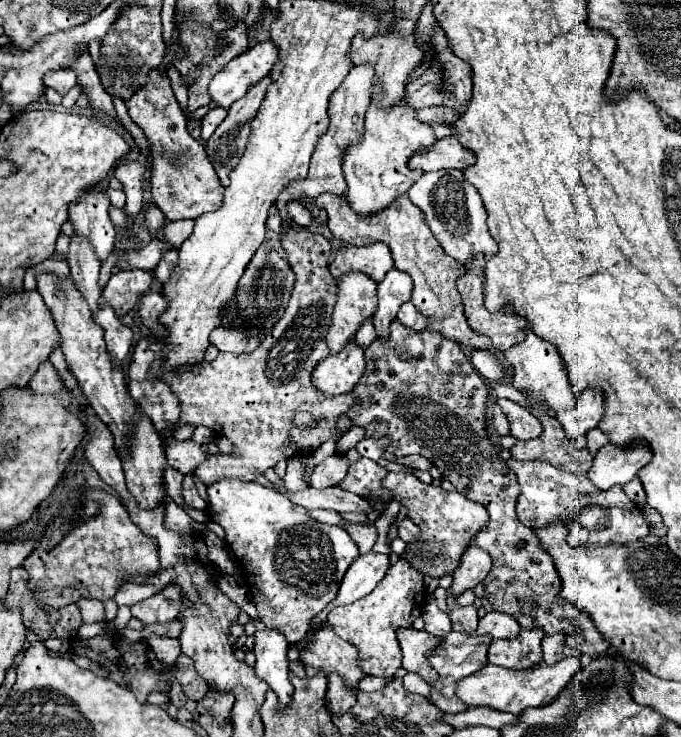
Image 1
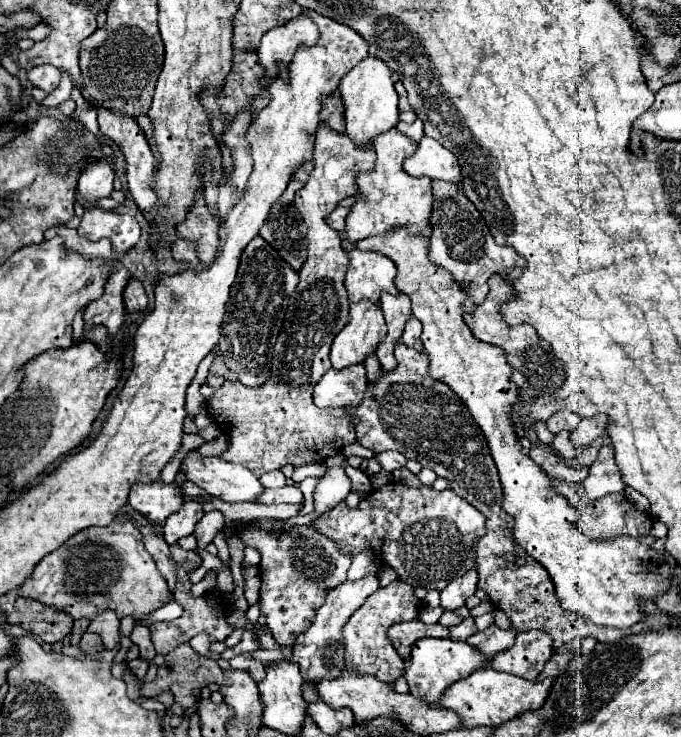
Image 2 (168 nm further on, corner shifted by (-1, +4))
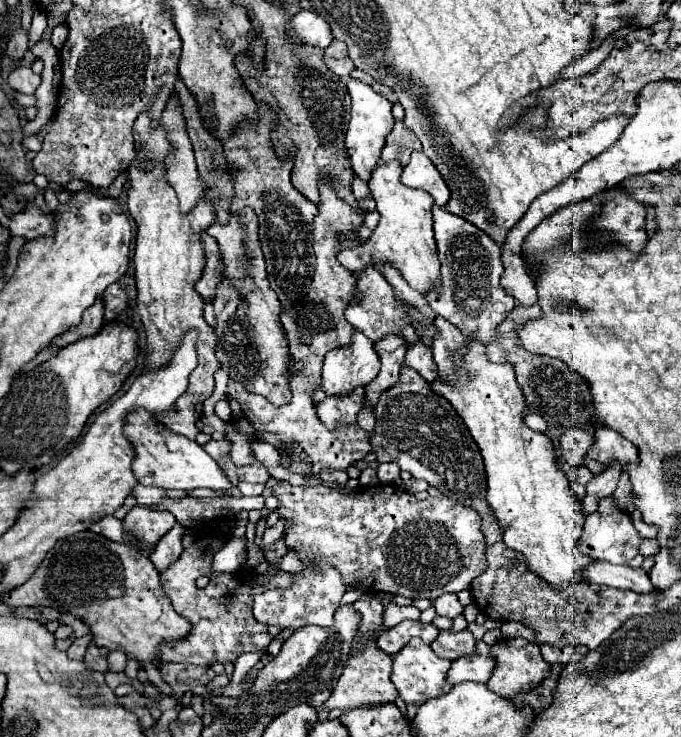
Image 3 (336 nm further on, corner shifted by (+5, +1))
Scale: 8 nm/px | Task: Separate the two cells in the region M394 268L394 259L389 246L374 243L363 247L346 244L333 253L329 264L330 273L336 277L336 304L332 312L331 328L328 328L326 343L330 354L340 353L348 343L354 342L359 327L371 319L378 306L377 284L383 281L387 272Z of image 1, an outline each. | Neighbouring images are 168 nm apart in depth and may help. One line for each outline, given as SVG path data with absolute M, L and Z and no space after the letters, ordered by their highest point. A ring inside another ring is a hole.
M380 242L363 247L346 244L344 248L333 253L329 264L333 277L340 278L348 272L358 271L374 279L377 284L393 268L394 259L389 246Z
M351 271L336 278L336 288L336 304L332 312L331 328L328 328L326 338L330 354L340 353L348 343L354 342L359 327L375 315L378 306L377 282L364 273Z

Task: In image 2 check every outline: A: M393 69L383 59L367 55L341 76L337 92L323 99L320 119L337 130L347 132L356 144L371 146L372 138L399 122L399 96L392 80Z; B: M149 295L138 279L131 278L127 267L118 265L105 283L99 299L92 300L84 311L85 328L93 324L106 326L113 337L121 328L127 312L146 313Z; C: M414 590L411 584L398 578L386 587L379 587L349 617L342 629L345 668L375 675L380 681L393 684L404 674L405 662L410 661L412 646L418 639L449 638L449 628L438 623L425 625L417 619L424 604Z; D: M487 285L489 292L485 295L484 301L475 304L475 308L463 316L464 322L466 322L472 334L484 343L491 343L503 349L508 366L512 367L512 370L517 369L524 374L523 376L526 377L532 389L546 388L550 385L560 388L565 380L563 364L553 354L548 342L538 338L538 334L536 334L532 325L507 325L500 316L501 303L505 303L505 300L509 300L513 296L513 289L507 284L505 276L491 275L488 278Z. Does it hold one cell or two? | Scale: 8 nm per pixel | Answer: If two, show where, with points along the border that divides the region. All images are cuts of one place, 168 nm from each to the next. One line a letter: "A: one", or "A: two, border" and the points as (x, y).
A: two, border (336, 93), (339, 95), (343, 105), (342, 114), (345, 131)
B: two, border (131, 278), (123, 289), (122, 298), (126, 312)
C: two, border (416, 619), (395, 622), (386, 633), (395, 651), (404, 662)
D: one

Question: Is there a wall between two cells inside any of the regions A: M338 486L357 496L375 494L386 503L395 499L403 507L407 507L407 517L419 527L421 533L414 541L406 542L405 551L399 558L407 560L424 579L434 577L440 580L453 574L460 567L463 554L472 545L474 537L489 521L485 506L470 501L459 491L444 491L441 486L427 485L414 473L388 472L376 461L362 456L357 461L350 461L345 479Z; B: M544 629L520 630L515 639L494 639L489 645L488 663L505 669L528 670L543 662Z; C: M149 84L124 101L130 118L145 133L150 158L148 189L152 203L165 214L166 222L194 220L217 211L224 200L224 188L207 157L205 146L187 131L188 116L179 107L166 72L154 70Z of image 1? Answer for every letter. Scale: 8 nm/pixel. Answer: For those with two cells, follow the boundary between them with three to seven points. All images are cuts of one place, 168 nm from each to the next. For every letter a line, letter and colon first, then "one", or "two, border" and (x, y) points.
A: two, border (388, 472), (382, 479), (381, 484), (390, 492), (391, 498)
B: one
C: one

